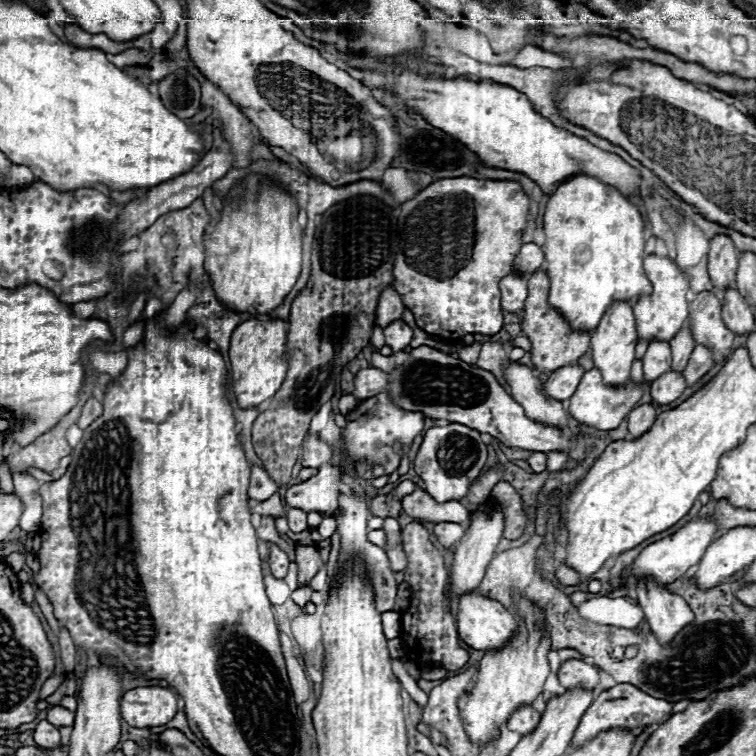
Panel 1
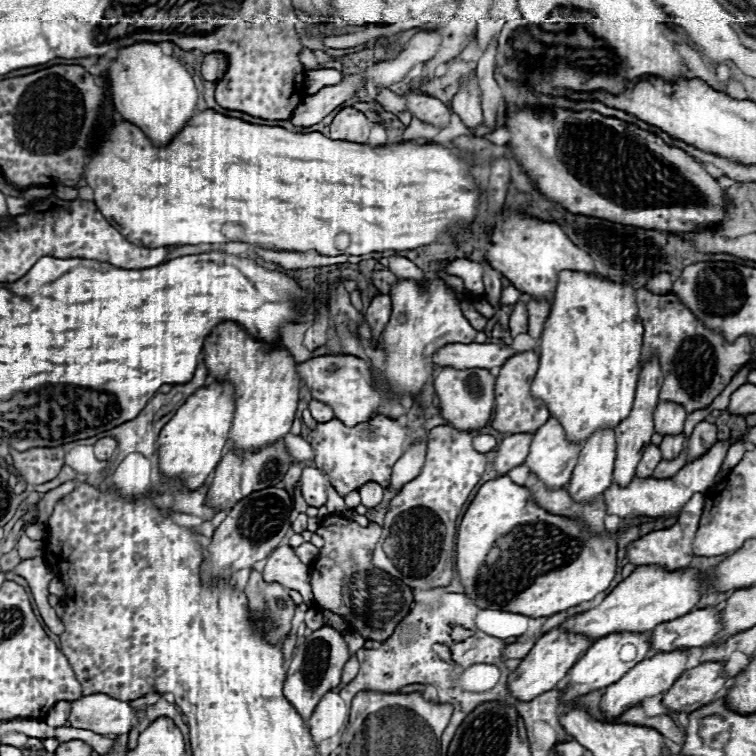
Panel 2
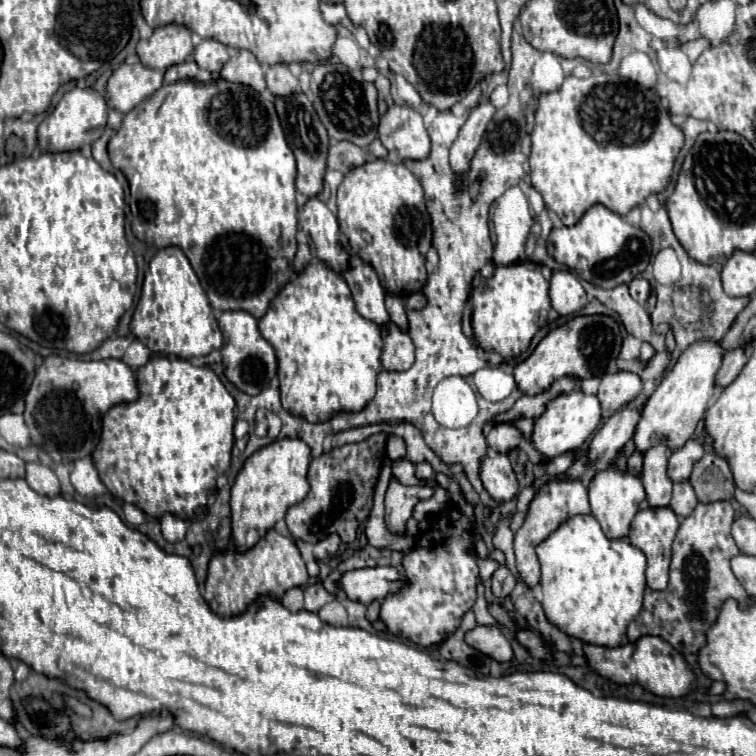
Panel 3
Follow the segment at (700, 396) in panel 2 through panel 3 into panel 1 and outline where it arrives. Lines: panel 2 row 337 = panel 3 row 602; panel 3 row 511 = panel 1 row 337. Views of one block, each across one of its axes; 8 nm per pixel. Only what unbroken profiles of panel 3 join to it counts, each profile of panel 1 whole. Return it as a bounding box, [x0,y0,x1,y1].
[690,292,734,360]

